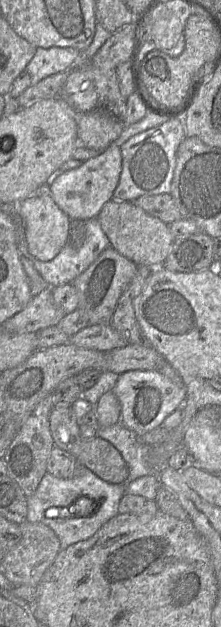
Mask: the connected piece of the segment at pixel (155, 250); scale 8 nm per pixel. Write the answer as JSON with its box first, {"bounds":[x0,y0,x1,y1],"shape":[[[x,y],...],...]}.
{"bounds":[97,199,176,266],"shape":[[[111,199],[103,205],[97,219],[109,239],[110,246],[137,266],[161,266],[176,239],[168,224],[133,202]]]}

